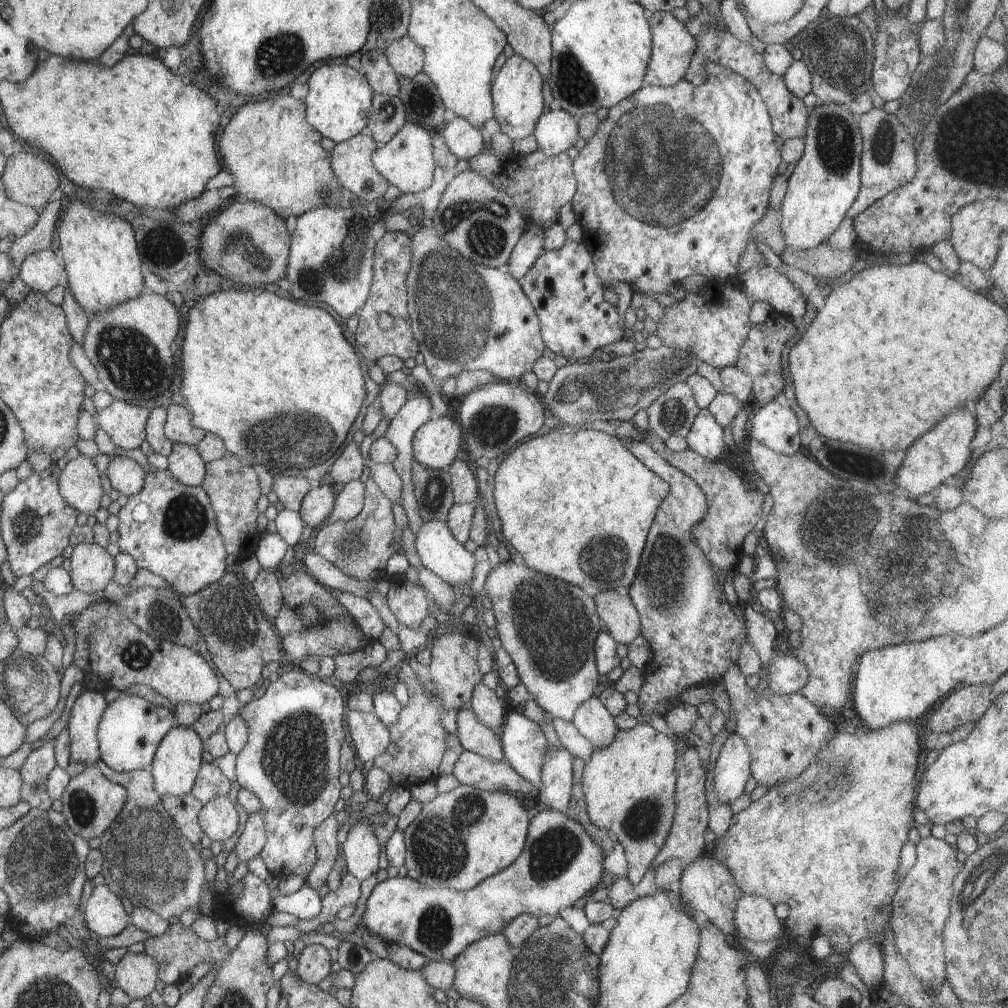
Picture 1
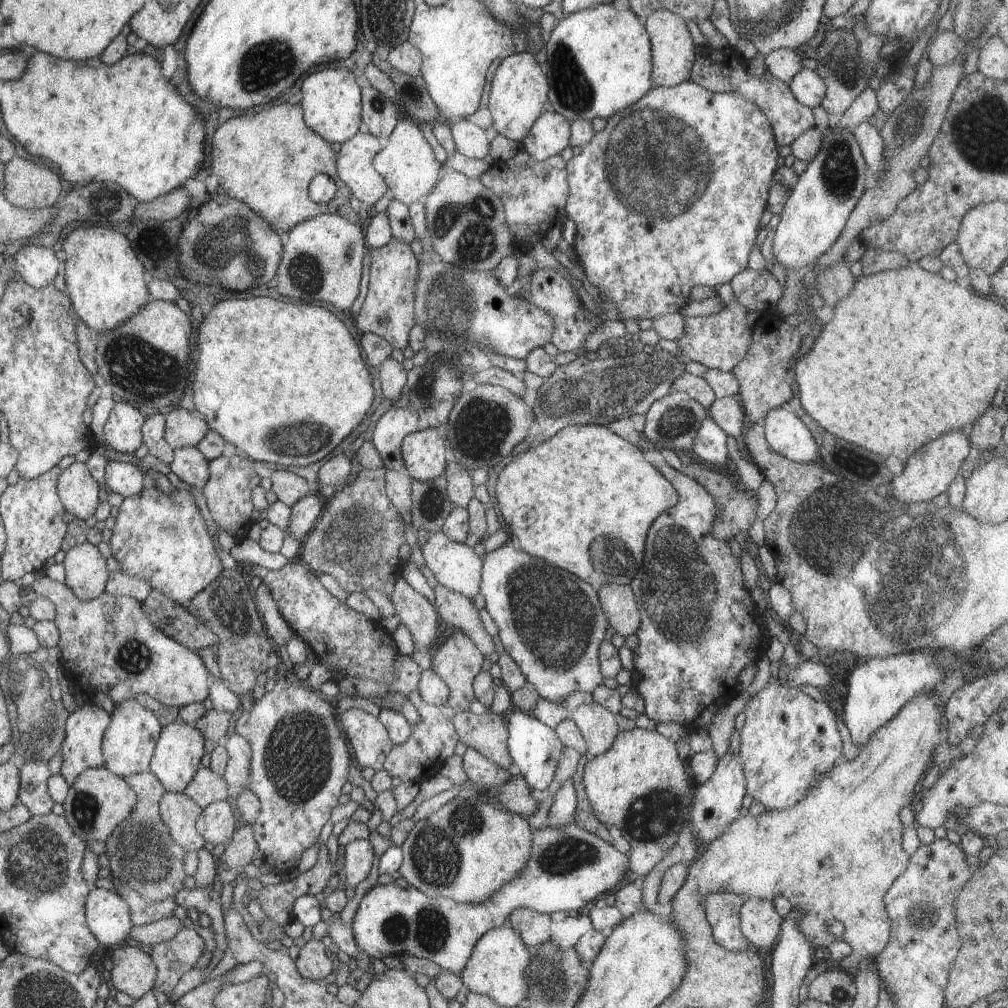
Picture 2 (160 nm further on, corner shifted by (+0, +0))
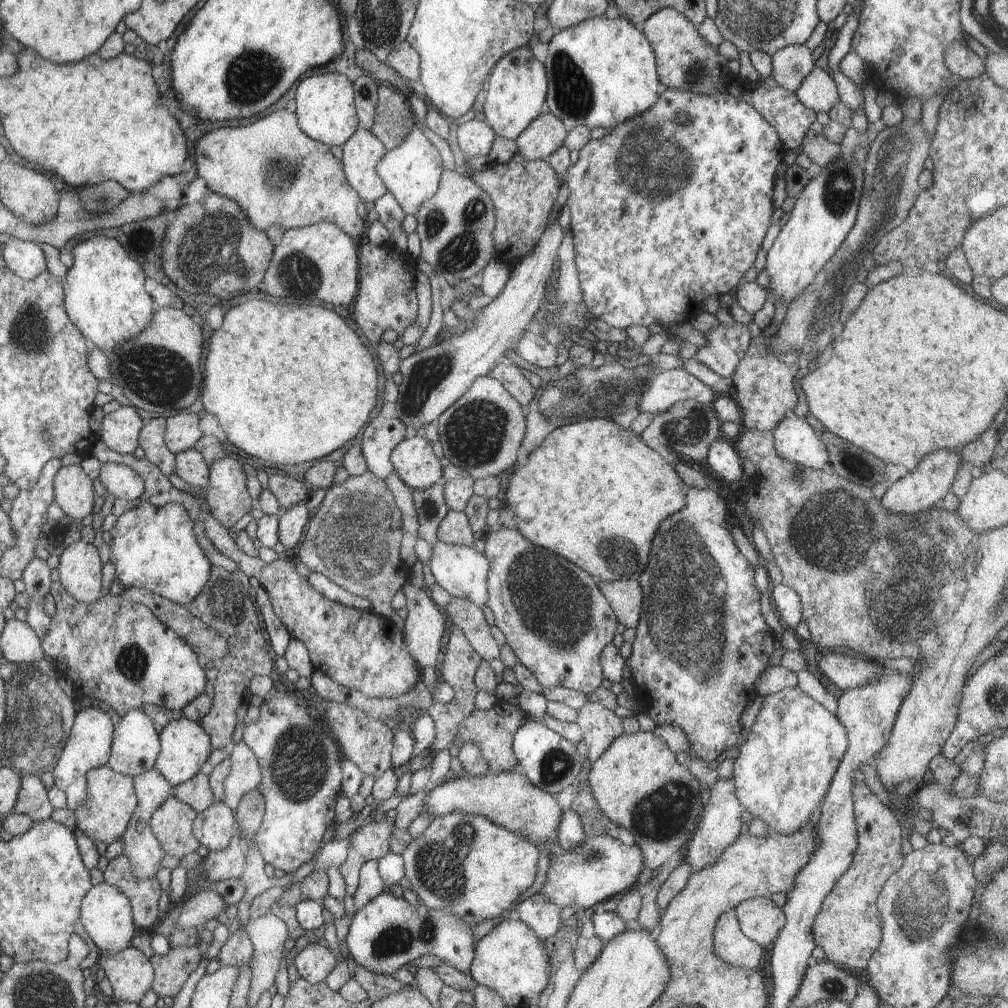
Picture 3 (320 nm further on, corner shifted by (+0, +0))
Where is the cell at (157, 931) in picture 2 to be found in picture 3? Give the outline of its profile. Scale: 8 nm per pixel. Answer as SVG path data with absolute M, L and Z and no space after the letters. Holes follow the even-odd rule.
M202 890L185 902L177 925L182 928L202 929L208 920L218 918L226 908L220 894Z

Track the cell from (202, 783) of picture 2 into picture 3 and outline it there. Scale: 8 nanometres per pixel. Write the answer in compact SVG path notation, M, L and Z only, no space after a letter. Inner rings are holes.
M202 772L187 780L186 783L175 785L174 795L190 805L197 813L206 811L215 803L209 785L209 776Z

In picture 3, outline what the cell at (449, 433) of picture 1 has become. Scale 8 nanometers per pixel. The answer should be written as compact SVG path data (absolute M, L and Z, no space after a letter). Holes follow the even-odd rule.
M421 433L402 440L391 452L390 460L394 470L414 491L426 490L442 481L443 467L434 455L432 445Z

